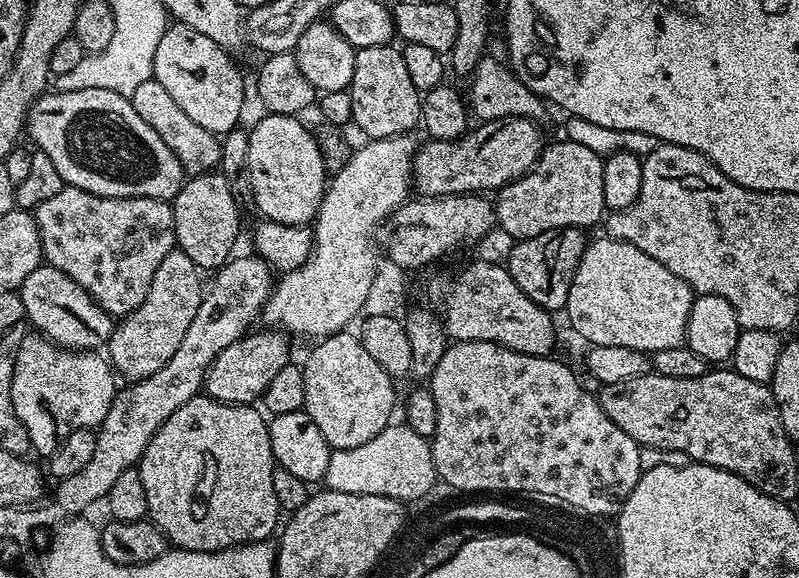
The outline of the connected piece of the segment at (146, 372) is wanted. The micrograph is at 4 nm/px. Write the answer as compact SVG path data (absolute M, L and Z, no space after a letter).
M175 248L162 258L162 263L154 272L154 279L142 305L136 307L131 314L123 317L113 327L111 338L106 345L109 363L123 379L126 377L130 382L145 380L150 374L157 373L178 350L186 336L186 331L190 328L190 323L194 320L194 315L198 312L198 306L201 305L204 282L201 282L200 276L202 276L200 269L180 249Z

